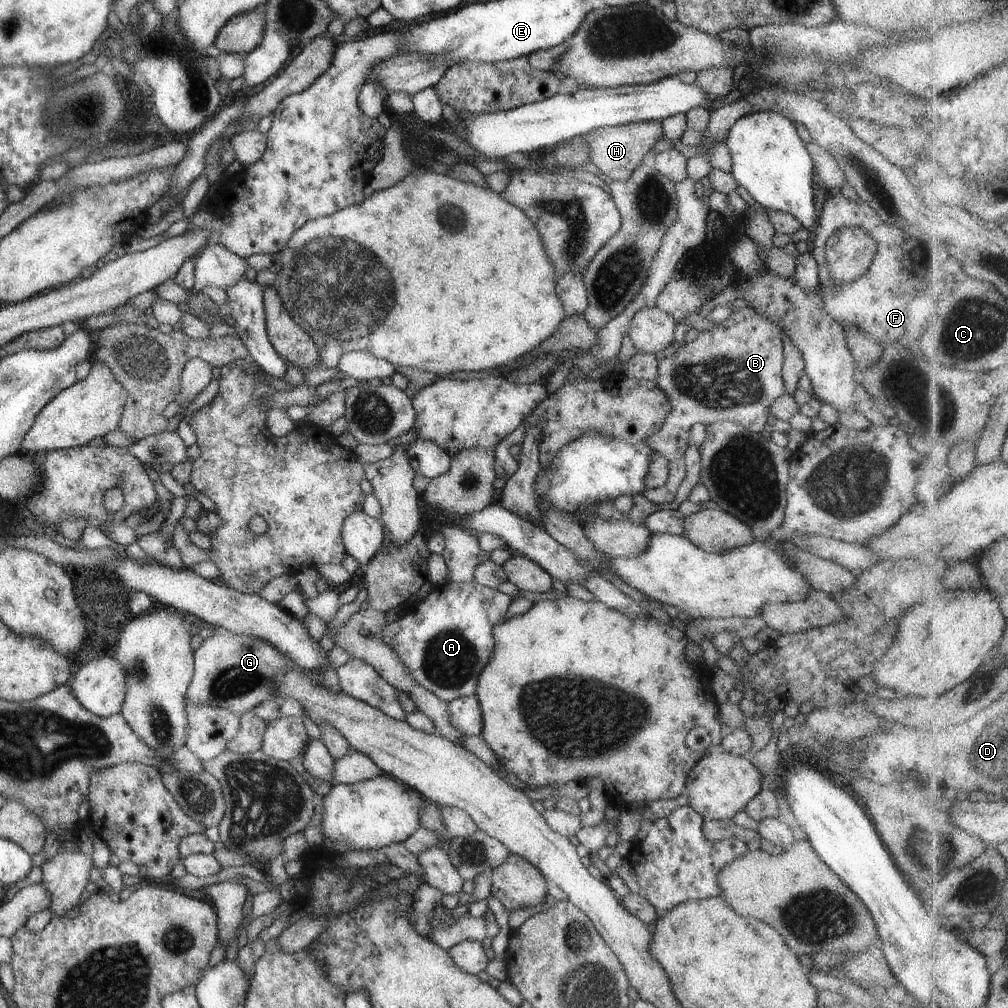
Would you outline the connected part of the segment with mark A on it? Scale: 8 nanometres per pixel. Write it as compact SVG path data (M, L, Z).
M449 582L432 587L431 592L408 611L381 629L381 642L395 652L407 668L411 680L443 702L471 696L477 678L493 649L493 626L507 620L511 597L495 589L471 582Z

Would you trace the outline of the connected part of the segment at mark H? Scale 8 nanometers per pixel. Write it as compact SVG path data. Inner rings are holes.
M661 121L632 122L617 126L602 126L586 134L584 139L589 148L589 162L609 180L624 181L631 176L631 172L642 163L643 156L651 152L653 144L664 138Z

